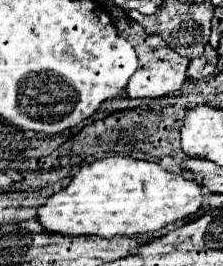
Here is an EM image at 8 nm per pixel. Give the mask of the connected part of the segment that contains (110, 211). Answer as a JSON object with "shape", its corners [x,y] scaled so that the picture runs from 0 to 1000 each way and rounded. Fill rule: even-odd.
{"shape":[[[516,586],[363,624],[300,707],[238,729],[166,782],[166,827],[211,872],[291,887],[677,887],[722,865],[821,850],[848,812],[901,789],[901,752],[901,699],[883,684],[749,647],[695,609]]]}

